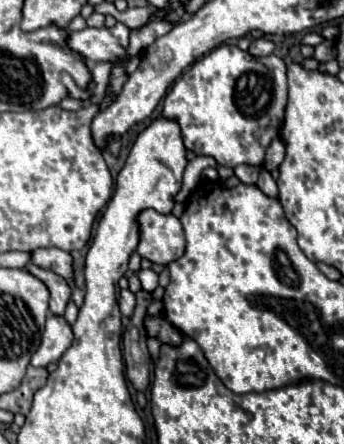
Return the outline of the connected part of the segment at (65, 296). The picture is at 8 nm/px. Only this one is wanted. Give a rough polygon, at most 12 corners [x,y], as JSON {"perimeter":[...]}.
{"perimeter":[[29,265],[27,271],[51,291],[49,311],[63,315],[71,299],[67,279]]}

